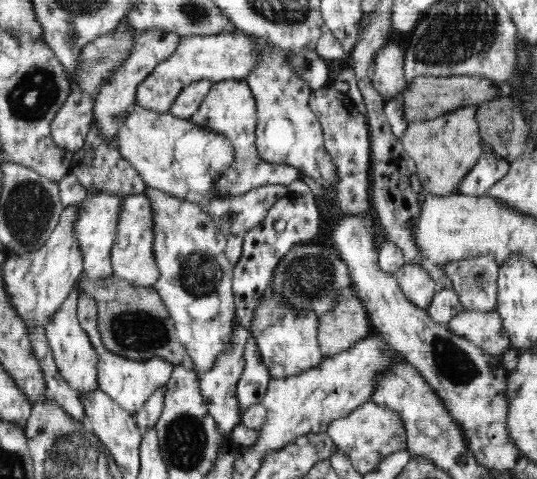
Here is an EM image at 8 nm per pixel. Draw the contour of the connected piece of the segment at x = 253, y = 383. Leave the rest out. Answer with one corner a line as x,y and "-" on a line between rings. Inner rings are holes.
251,333
244,345
244,360
244,370
235,387
241,415
249,406
262,403
273,378
261,359
259,346

